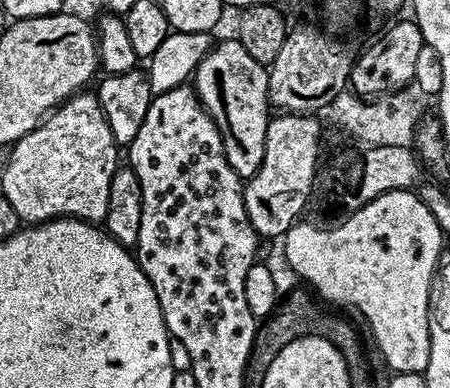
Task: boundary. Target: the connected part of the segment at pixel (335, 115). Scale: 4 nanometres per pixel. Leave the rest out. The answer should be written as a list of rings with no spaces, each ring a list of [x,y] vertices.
[[[413,81],[402,89],[394,90],[389,99],[365,99],[347,89],[341,92],[324,110],[324,115],[338,126],[348,129],[349,133],[362,141],[362,145],[406,146],[415,138],[426,109],[426,91],[420,81]]]

